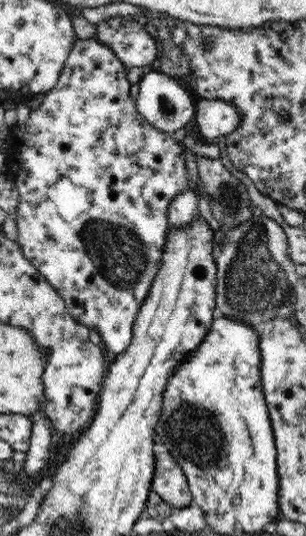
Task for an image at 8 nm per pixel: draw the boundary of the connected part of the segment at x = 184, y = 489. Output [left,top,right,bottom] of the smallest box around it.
[150,439,192,510]

